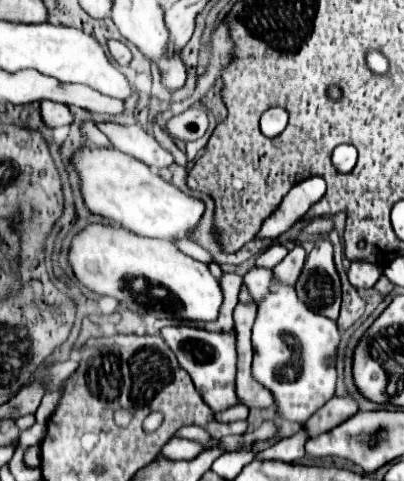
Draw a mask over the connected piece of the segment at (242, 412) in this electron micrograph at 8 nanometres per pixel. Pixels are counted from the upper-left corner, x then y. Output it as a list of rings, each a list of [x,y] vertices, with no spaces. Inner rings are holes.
[[[236,404],[234,408],[230,406],[228,410],[218,412],[218,414],[216,414],[216,420],[218,420],[218,422],[236,422],[236,420],[246,420],[246,418],[248,418],[248,412],[250,412],[250,410],[248,410],[246,406],[238,406],[238,404]]]

